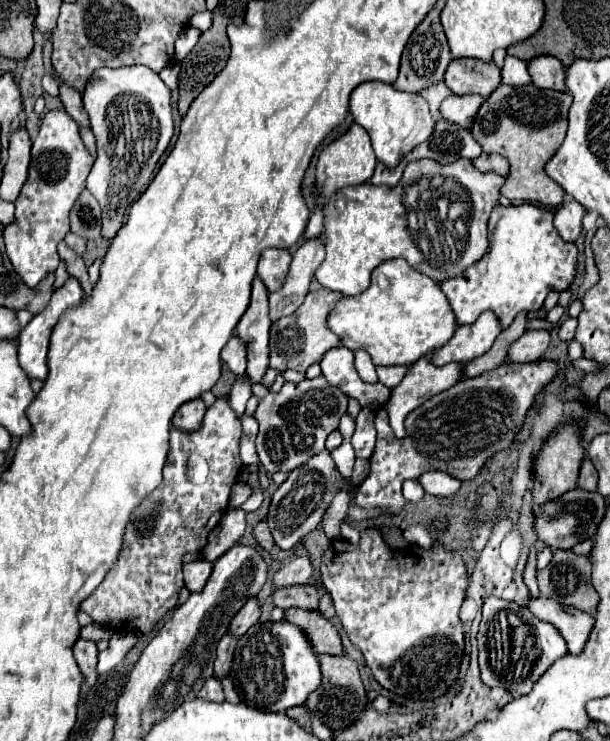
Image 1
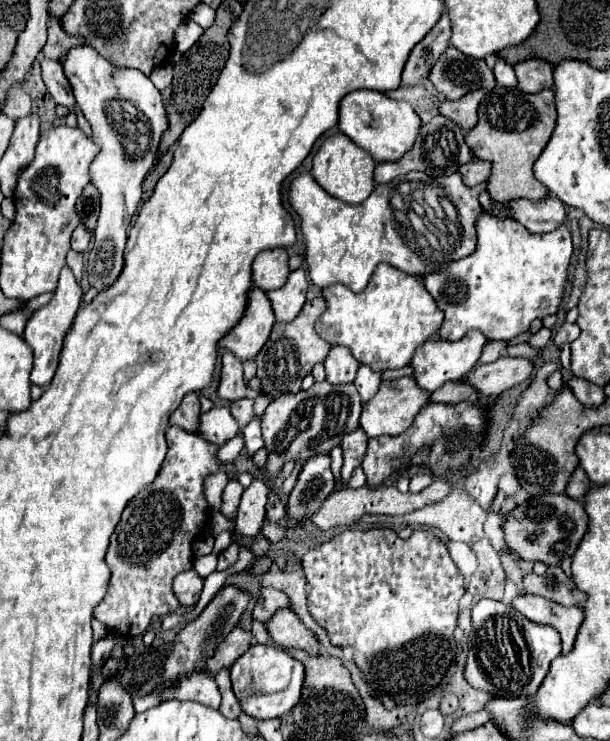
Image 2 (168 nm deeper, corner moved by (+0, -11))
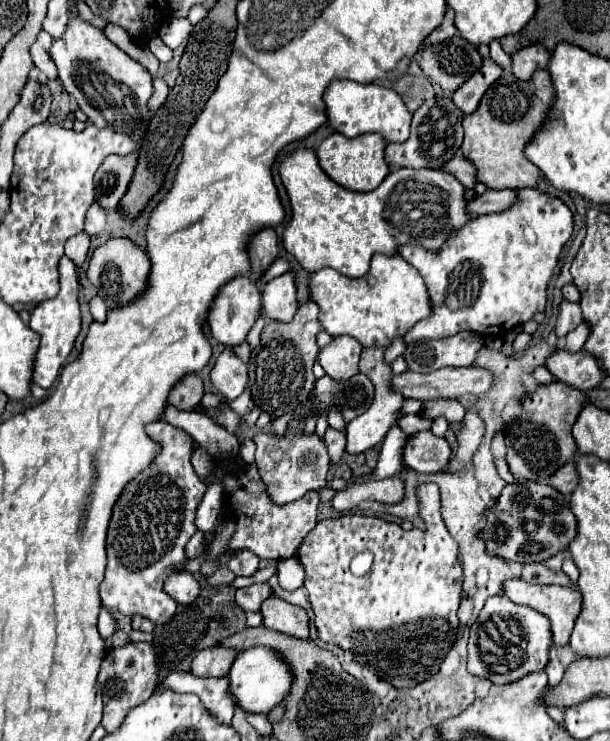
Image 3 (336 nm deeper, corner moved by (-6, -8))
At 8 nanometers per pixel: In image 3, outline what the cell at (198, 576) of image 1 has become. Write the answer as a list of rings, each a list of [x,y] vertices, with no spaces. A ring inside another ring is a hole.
[[[180,571],[180,573],[174,573],[166,579],[166,585],[164,585],[166,593],[170,597],[174,597],[174,601],[178,601],[180,605],[190,605],[196,597],[198,597],[198,591],[200,591],[200,585],[198,581],[192,577],[192,573],[186,573],[186,571]]]

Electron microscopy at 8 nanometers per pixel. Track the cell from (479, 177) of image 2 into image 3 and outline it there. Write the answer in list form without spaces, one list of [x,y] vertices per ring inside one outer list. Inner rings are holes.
[[[462,155],[452,157],[442,169],[448,171],[450,175],[454,175],[466,189],[474,189],[474,185],[476,185],[476,169],[474,169],[474,165],[470,165],[470,161],[464,159]]]

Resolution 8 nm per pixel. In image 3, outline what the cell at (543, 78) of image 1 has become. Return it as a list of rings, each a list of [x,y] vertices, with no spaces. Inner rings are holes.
[[[522,47],[512,55],[512,73],[528,81],[536,69],[546,69],[550,61],[550,53],[544,47]]]

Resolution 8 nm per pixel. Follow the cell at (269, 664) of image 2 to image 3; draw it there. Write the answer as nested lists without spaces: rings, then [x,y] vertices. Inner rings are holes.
[[[252,647],[236,655],[232,669],[228,673],[228,681],[228,693],[246,713],[268,713],[288,695],[292,675],[290,667],[282,661],[282,657],[276,651],[268,647]]]

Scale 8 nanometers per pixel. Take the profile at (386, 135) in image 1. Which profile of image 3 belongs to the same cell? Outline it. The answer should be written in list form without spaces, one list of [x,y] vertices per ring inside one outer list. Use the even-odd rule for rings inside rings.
[[[332,81],[326,89],[326,117],[330,125],[344,137],[356,137],[364,133],[380,133],[388,143],[404,143],[410,135],[412,113],[402,103],[400,95],[388,87],[362,85],[356,81]]]

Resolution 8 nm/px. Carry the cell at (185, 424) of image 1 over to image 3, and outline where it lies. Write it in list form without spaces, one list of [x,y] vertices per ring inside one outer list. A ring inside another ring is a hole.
[[[186,375],[182,377],[182,381],[178,383],[178,387],[174,387],[170,391],[170,397],[168,397],[168,403],[178,407],[178,409],[184,409],[184,411],[190,411],[190,409],[196,409],[200,405],[200,399],[204,395],[204,387],[202,387],[202,379],[198,375]]]

